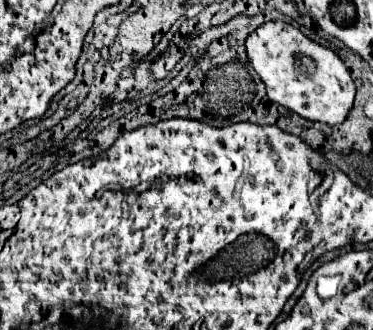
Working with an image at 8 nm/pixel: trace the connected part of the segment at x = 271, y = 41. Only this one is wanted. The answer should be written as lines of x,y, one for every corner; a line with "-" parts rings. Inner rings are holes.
266,22
248,34
246,54
272,102
300,112
306,120
326,124
340,124
340,120
346,120
356,88
344,62
330,48
316,44
286,22

